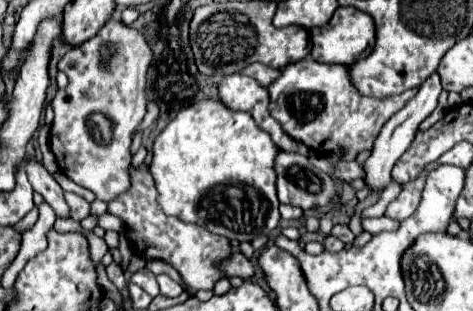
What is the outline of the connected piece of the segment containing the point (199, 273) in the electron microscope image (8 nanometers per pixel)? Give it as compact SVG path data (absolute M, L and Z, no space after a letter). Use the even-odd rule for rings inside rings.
M150 164L130 166L130 180L132 186L126 194L120 194L112 202L108 202L108 212L122 218L126 226L126 238L130 242L132 254L142 256L148 260L162 260L172 264L180 276L190 286L190 292L196 290L212 290L214 284L222 278L228 278L226 272L220 268L222 260L228 260L232 256L230 240L210 234L202 226L194 226L190 222L182 222L180 218L162 214L162 208L158 206L158 194L154 190L154 180L150 178ZM150 248L150 250L148 250Z

